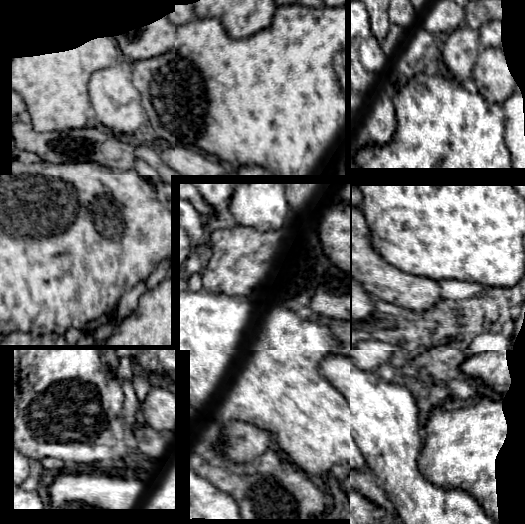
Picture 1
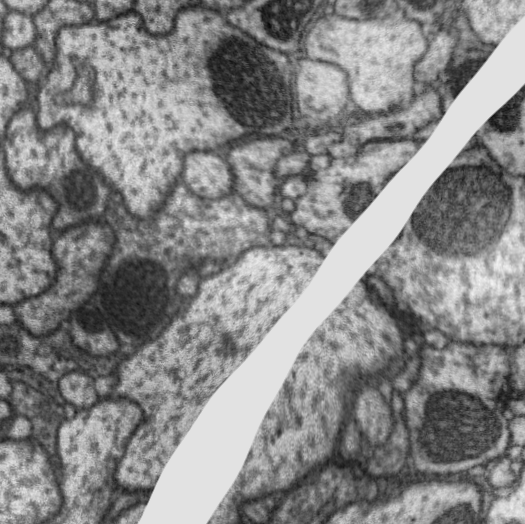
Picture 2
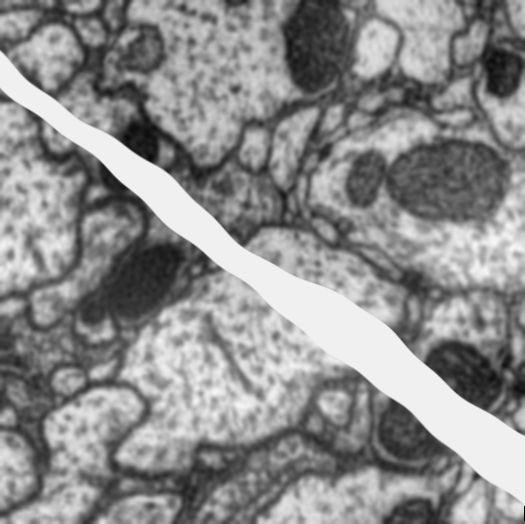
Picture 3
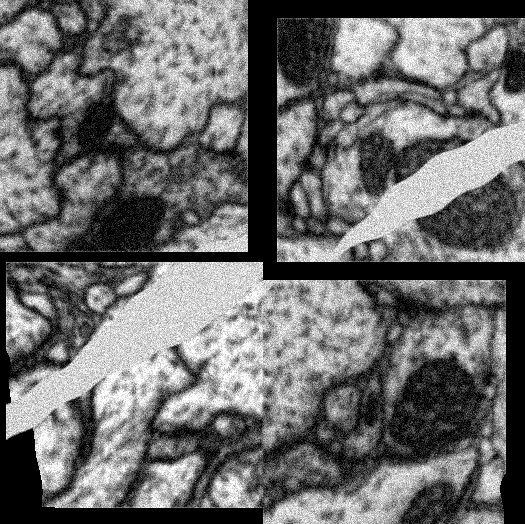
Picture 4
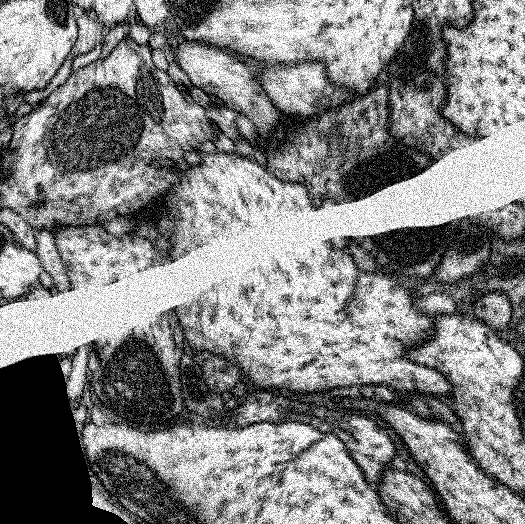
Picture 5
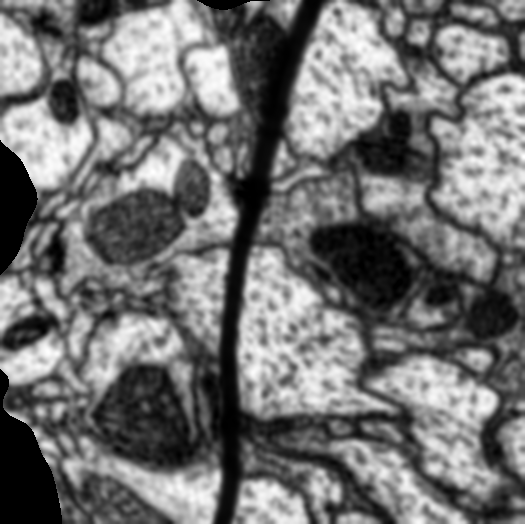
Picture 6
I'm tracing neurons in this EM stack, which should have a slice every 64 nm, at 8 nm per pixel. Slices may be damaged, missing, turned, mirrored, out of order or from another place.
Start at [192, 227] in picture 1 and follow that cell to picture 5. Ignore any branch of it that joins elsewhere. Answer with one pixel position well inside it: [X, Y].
[200, 97]

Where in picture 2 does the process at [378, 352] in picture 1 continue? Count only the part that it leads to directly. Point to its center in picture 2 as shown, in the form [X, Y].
[77, 389]

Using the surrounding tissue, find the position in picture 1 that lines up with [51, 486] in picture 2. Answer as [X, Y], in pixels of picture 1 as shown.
[423, 449]

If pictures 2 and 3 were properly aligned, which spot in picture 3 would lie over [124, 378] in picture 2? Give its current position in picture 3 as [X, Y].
[117, 366]

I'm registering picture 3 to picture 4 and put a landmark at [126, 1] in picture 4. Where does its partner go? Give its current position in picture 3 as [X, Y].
[143, 13]

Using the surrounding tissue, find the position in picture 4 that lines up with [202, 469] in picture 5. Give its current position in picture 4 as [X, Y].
[374, 512]

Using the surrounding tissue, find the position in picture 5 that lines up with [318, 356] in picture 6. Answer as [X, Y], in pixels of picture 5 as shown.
[359, 329]

